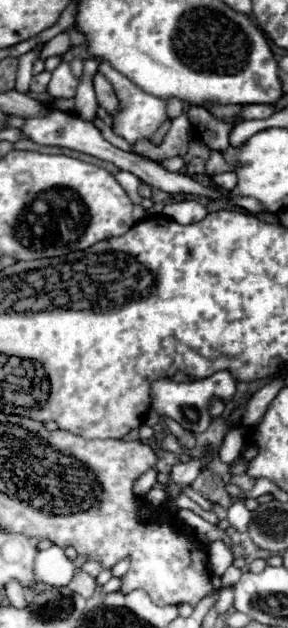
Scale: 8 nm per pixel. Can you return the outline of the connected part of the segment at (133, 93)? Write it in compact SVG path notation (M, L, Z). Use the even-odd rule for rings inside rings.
M99 62L99 72L113 84L115 92L117 92L117 98L119 98L119 112L113 114L113 132L123 136L129 144L137 142L139 138L151 138L155 134L155 130L167 120L167 114L165 114L165 100L157 98L157 96L151 96L147 92L143 92L139 86L135 86L129 78L125 78L123 74L119 74L117 70L113 70L109 66L109 62Z

